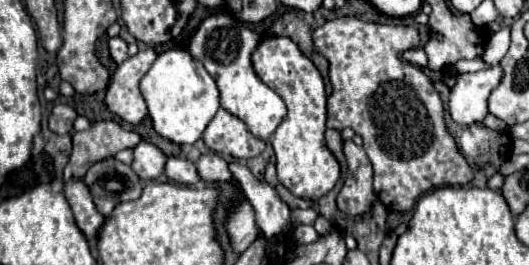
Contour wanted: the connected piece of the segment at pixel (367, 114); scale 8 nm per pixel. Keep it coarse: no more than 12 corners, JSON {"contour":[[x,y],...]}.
{"contour":[[417,28],[313,32],[327,128],[363,138],[373,188],[409,212],[471,166],[419,66]]}

